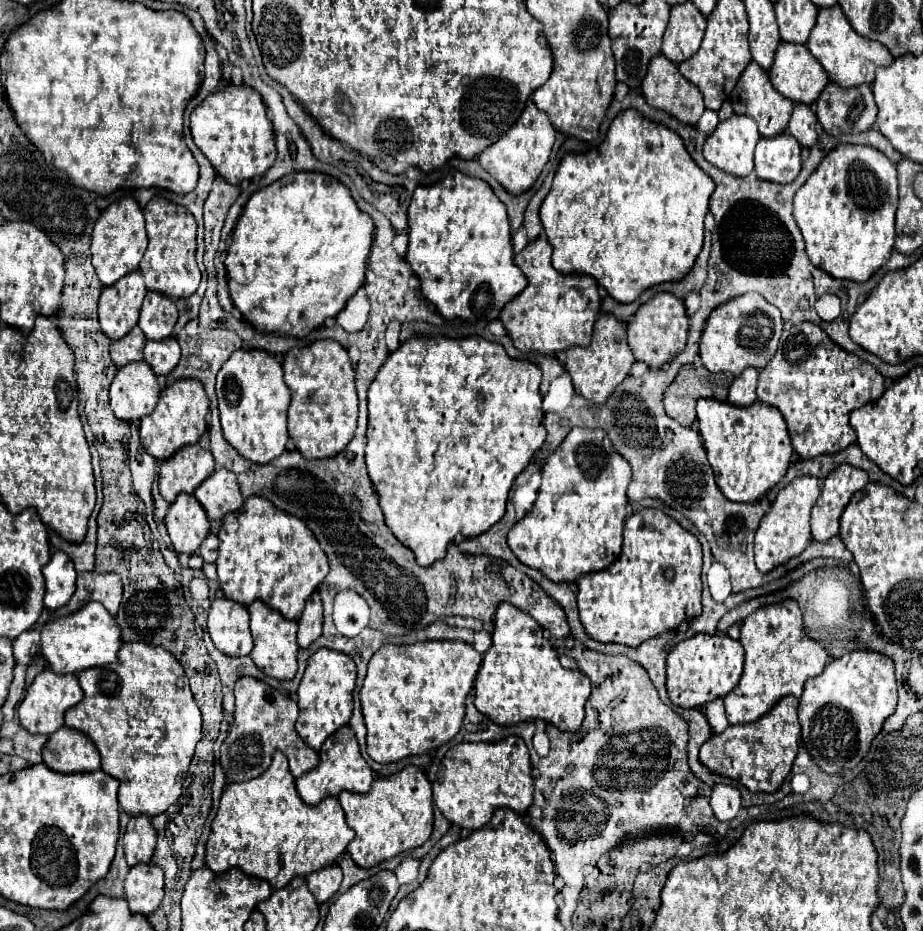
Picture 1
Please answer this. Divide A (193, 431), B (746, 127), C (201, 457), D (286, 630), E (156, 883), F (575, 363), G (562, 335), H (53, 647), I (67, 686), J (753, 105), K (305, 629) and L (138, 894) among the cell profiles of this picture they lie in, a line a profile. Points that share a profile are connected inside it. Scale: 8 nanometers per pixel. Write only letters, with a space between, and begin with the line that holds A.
A
B
C
D
E L
F
G
H
I
J
K

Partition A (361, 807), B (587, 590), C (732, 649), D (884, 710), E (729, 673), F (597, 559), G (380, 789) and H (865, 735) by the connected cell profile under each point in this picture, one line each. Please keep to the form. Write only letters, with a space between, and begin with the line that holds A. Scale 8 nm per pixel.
A G
B
C E
D H
F

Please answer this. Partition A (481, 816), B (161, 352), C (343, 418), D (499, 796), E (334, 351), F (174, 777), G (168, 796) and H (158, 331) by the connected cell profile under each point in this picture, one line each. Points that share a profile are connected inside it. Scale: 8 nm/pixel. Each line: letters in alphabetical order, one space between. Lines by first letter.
A D
B
C E
F G
H

